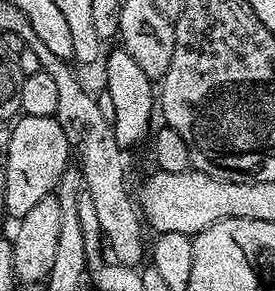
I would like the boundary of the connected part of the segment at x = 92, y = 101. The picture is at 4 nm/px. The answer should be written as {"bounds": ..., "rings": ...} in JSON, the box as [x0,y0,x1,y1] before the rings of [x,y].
{"bounds":[55,59,145,266],"rings":[[[67,59],[58,62],[57,68],[57,111],[55,118],[65,131],[65,139],[77,147],[77,163],[83,171],[86,196],[91,196],[93,216],[99,224],[102,240],[109,246],[110,255],[123,265],[138,266],[138,261],[145,257],[143,229],[145,221],[141,216],[140,206],[133,193],[127,190],[128,150],[122,149],[115,138],[115,126],[101,115],[101,107],[96,94],[90,93],[79,82],[77,74],[71,70],[72,62]]]}

